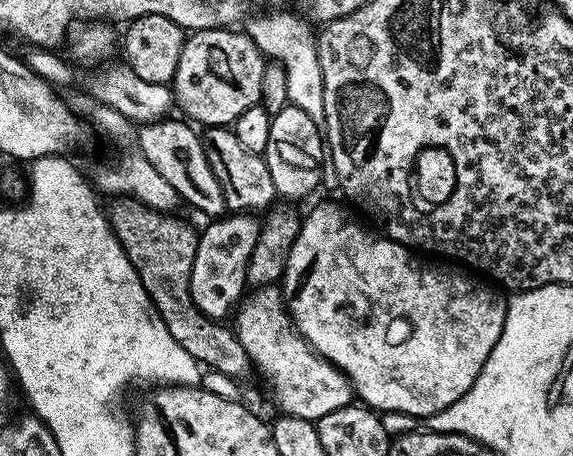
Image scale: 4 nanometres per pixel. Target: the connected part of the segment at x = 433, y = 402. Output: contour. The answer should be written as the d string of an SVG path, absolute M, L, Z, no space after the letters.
M321 203L309 216L306 214L301 224L301 232L297 234L295 245L291 245L291 253L287 257L283 276L285 306L288 307L289 315L297 326L297 332L308 341L314 351L329 360L334 367L338 367L343 374L349 376L356 398L364 406L378 413L406 411L409 415L428 417L447 409L455 401L459 401L459 397L463 397L463 393L467 393L467 389L471 389L475 377L479 377L491 349L495 349L495 345L503 333L507 303L504 298L501 300L492 291L494 288L488 282L485 282L486 284L476 283L472 279L474 276L464 270L461 270L462 272L452 271L451 268L444 267L444 265L449 266L444 262L422 257L416 250L407 248L394 239L377 235L368 235L337 203Z

